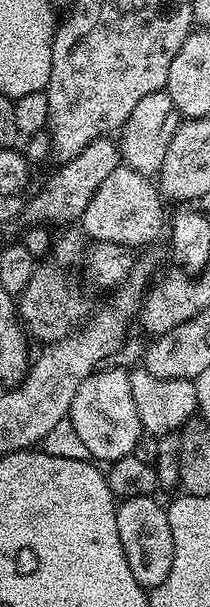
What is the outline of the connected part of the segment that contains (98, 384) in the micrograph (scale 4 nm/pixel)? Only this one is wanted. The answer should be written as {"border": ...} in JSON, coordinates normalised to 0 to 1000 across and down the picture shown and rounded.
{"border":[[[476,606],[419,616],[371,636],[338,659],[329,690],[433,748],[433,756],[529,764],[581,751],[643,746],[652,728],[681,715],[657,675],[624,651],[614,614],[571,606]]]}

